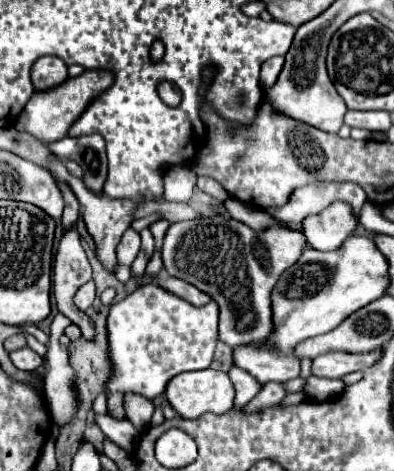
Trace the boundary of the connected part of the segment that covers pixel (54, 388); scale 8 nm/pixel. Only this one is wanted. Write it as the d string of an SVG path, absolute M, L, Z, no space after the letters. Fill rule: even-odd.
M57 313L51 323L51 339L49 339L49 353L47 353L47 377L45 377L45 399L51 411L53 421L61 427L73 421L81 401L77 393L77 377L75 369L71 367L71 359L65 347L59 345L59 337L63 335L65 327L71 323L69 317Z

